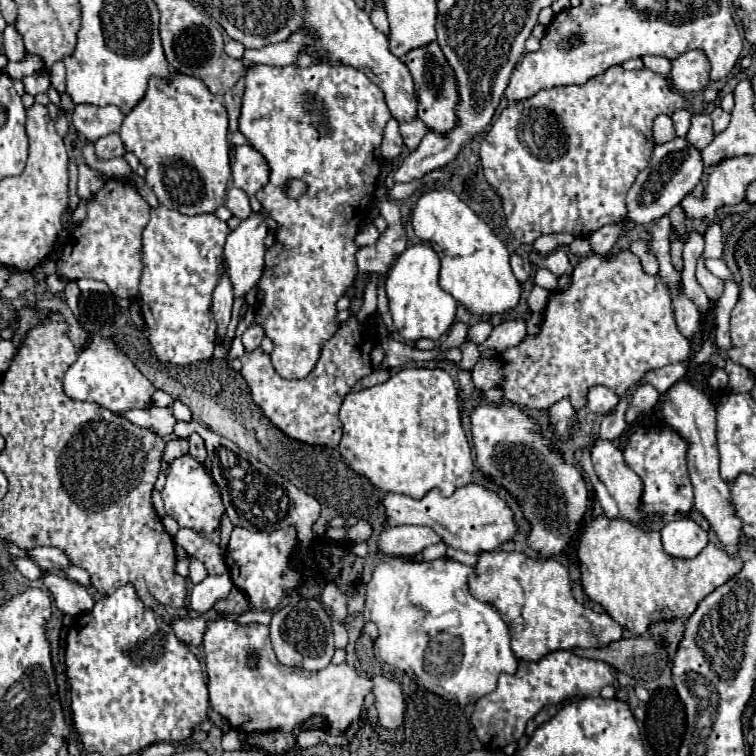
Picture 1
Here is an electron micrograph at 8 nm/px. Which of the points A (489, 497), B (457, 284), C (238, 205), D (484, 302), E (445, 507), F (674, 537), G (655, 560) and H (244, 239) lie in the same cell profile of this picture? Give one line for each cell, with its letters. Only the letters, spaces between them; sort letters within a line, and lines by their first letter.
A E
B D
C
F
G
H

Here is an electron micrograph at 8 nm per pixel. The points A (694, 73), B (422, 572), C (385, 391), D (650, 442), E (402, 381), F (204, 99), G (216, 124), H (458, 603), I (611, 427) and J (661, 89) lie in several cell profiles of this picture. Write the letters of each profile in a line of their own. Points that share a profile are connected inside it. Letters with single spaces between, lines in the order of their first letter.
A
B H
C E
D
F G
I
J

